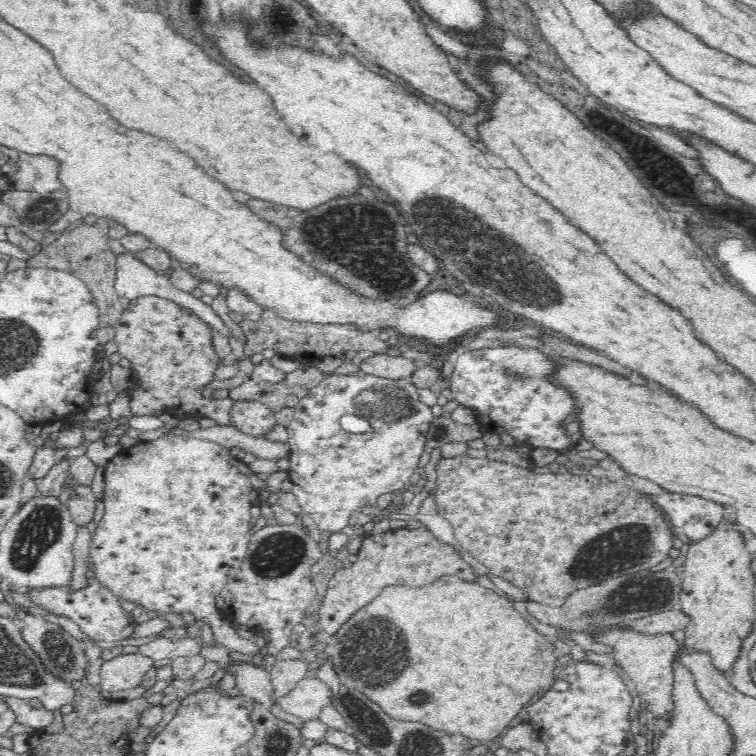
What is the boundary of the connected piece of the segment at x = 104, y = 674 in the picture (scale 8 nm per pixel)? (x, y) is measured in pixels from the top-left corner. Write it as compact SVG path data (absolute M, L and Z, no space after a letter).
M141 651L120 654L111 660L102 661L100 684L103 690L126 690L140 684L153 660Z

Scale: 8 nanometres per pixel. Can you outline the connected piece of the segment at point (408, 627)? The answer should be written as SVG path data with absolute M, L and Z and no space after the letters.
M440 574L438 578L434 578L428 584L386 584L382 586L382 590L376 594L374 600L370 600L362 604L360 608L356 608L346 620L344 624L340 624L330 637L326 640L326 647L322 652L314 652L309 657L316 661L316 666L310 666L310 672L314 674L316 680L320 680L318 686L319 695L329 694L350 694L350 687L360 686L360 690L364 690L364 694L374 700L376 704L382 707L382 710L389 714L392 718L398 720L412 720L427 724L435 733L446 731L456 735L467 737L473 740L484 740L496 743L499 737L505 732L504 728L510 724L512 718L523 712L524 706L540 689L551 686L554 681L553 671L561 666L560 657L557 654L553 642L544 635L536 631L532 624L528 623L522 614L512 606L510 600L506 600L504 596L492 592L490 588L478 584L478 582L470 582L470 580L462 580L458 576L450 576L450 574Z

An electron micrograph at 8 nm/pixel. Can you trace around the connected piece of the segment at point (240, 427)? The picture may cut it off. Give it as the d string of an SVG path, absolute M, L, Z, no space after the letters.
M232 398L228 422L236 432L257 439L266 439L277 426L277 412L258 399Z

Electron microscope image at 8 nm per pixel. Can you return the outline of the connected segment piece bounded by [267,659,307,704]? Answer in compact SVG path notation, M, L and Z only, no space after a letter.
M275 659L274 664L270 666L268 674L270 674L270 682L272 683L272 698L278 700L282 698L298 683L306 677L307 663L304 660L278 660Z

